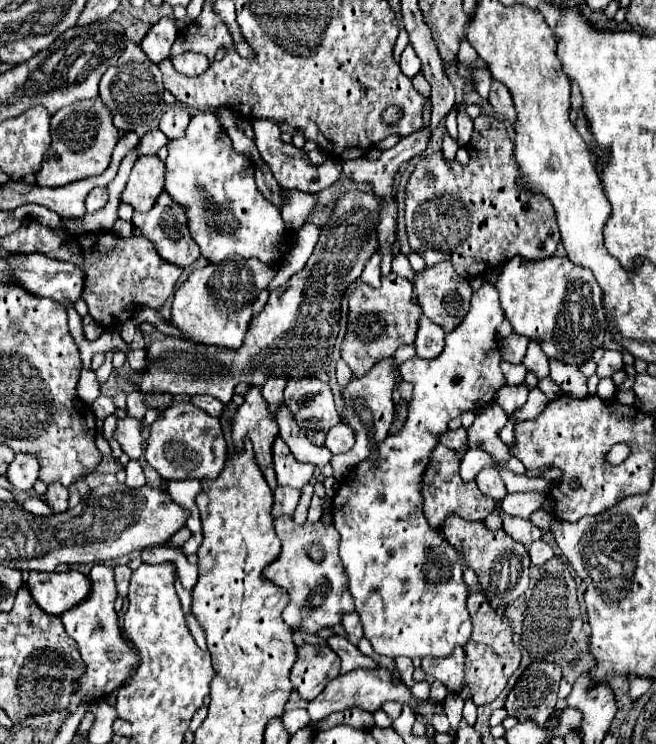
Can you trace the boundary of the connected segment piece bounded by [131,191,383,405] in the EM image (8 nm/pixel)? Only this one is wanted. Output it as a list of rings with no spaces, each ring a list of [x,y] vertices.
[[[347,191],[333,203],[331,215],[321,227],[319,241],[305,263],[305,267],[295,273],[285,285],[277,287],[271,291],[267,305],[263,311],[251,319],[251,325],[247,329],[245,341],[239,349],[219,349],[213,345],[197,345],[193,341],[177,339],[177,337],[163,337],[151,341],[147,351],[147,369],[131,377],[131,383],[137,385],[139,391],[143,393],[207,393],[219,399],[221,403],[229,403],[233,397],[233,387],[237,383],[247,383],[247,385],[263,385],[267,377],[313,377],[321,369],[325,369],[331,363],[331,353],[333,345],[339,333],[339,309],[341,309],[341,297],[349,283],[353,283],[369,257],[379,249],[377,243],[377,225],[379,225],[379,211],[381,211],[383,197],[375,197],[375,193],[361,193],[361,191]]]

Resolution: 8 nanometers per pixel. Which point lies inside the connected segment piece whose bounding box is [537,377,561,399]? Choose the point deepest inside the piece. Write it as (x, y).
(547, 386)

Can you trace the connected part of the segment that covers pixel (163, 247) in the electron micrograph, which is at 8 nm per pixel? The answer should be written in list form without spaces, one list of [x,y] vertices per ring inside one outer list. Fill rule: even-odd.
[[[167,193],[159,195],[159,199],[153,205],[151,211],[147,211],[147,213],[135,213],[133,215],[133,223],[135,223],[135,227],[141,229],[143,237],[151,239],[151,243],[155,245],[155,249],[159,249],[159,255],[165,261],[171,261],[173,265],[189,267],[189,265],[193,265],[199,259],[199,247],[197,247],[197,243],[193,241],[193,237],[189,235],[189,229],[187,229],[185,209],[179,207],[177,203],[173,203]]]

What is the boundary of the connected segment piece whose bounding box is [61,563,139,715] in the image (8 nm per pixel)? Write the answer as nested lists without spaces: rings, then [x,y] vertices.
[[[97,563],[89,573],[89,581],[91,581],[91,597],[87,597],[83,605],[75,605],[75,609],[69,609],[61,617],[67,635],[75,639],[81,659],[85,663],[85,673],[83,677],[79,677],[79,681],[75,681],[75,693],[71,697],[71,705],[69,709],[65,709],[67,715],[73,715],[81,701],[91,703],[95,699],[111,695],[115,689],[125,685],[131,673],[139,667],[139,653],[135,653],[133,645],[123,637],[119,627],[119,617],[117,613],[113,613],[113,601],[117,597],[113,569]]]

